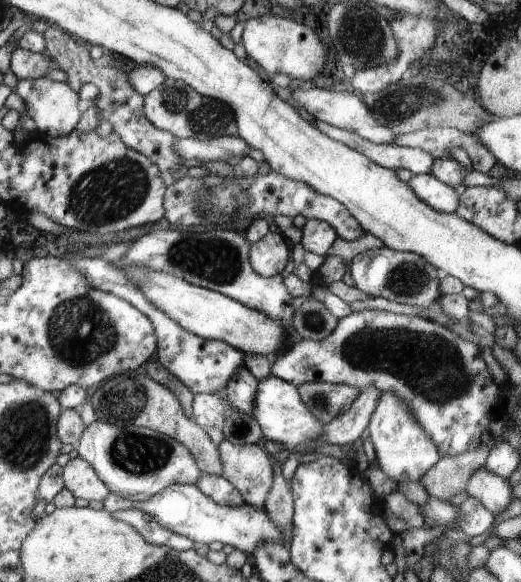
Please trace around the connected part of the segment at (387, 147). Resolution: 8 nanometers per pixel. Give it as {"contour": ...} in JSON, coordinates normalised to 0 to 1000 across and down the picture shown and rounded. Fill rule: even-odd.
{"contour":[[[607,206],[607,220],[628,235],[664,249],[670,256],[695,263],[724,284],[749,292],[783,290],[787,297],[825,299],[835,270],[800,254],[783,254],[760,247],[726,247],[683,232],[676,225],[656,223],[622,208]]]}

